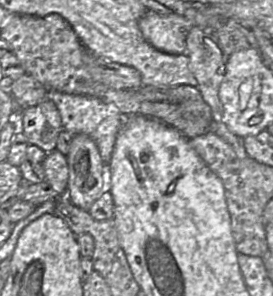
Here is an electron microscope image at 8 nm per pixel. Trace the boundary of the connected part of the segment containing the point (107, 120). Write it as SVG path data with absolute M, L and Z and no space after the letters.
M48 90L47 98L56 105L61 116L63 129L73 134L73 136L80 133L88 135L96 143L102 161L109 164L116 135L126 116L114 104L105 103L93 96Z

